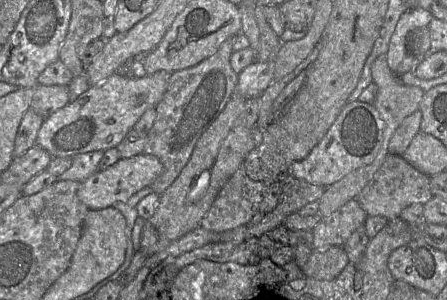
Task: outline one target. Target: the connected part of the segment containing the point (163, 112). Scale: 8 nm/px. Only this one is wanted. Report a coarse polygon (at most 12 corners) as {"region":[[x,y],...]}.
{"region":[[237,35],[169,74],[143,153],[162,194],[235,93]]}

